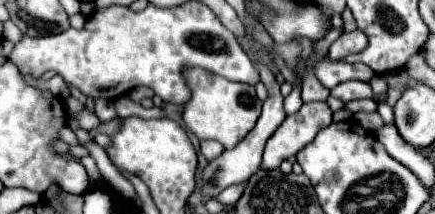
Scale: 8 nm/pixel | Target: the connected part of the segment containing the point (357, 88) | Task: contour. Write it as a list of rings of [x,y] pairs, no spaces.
[[[350,80],[350,82],[342,82],[338,86],[334,86],[332,90],[332,96],[342,100],[342,102],[352,102],[352,100],[360,100],[360,98],[370,98],[377,103],[385,102],[387,94],[377,97],[372,94],[372,88],[366,84],[366,82],[360,82],[360,80]]]

